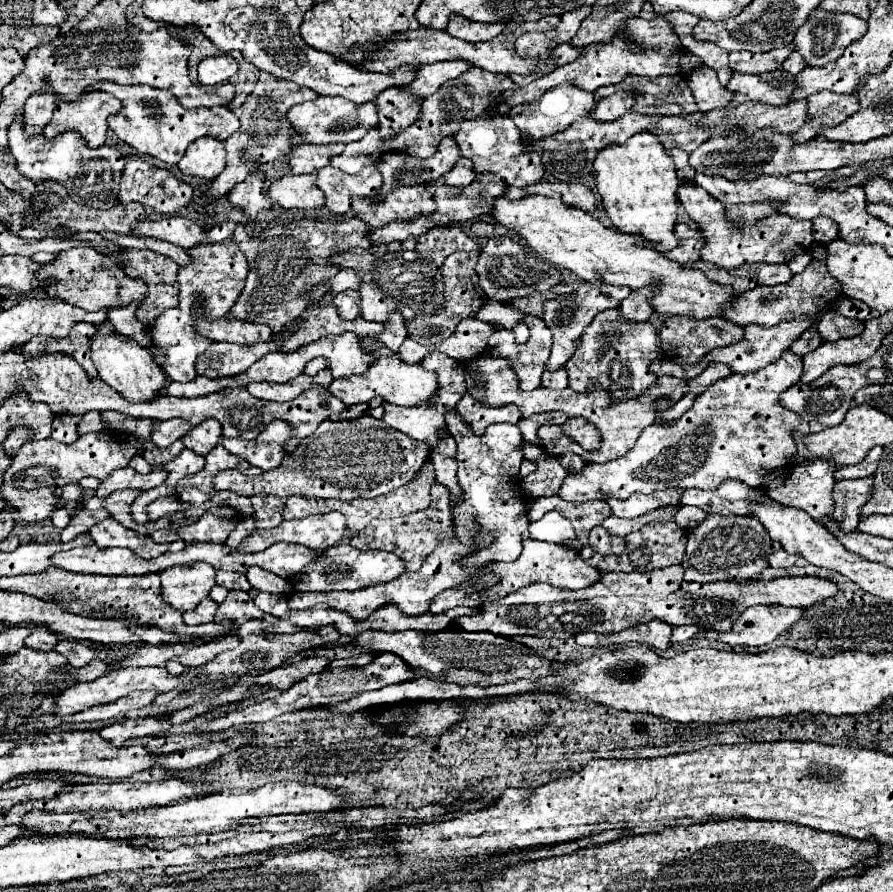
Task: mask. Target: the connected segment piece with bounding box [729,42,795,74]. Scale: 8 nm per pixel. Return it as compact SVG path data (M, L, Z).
M795 44L773 48L765 54L753 54L749 51L734 51L729 54L729 66L735 72L743 74L763 74L777 70L791 54L795 52Z

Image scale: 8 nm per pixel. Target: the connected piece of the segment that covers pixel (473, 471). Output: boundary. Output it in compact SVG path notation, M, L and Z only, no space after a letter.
M451 412L445 416L449 434L457 440L457 478L463 488L463 502L455 506L455 528L461 542L467 546L473 542L479 530L497 532L497 540L483 550L477 550L467 558L471 564L487 562L513 562L521 554L521 534L527 530L529 520L523 514L523 502L519 502L519 466L523 452L519 444L523 442L521 432L513 424L491 424L485 428L483 436L475 436L469 424L457 414Z

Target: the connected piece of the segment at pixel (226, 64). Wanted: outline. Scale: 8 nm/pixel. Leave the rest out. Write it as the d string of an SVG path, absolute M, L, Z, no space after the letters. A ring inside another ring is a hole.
M229 54L205 58L205 60L199 62L199 82L207 84L207 86L225 82L235 72L237 72L237 62Z

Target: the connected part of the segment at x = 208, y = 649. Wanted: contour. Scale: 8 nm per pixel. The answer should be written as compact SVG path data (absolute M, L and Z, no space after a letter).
M225 636L225 638L219 638L219 640L211 640L211 642L205 642L201 646L193 646L191 650L187 650L179 660L183 666L187 668L195 668L195 666L203 666L203 662L209 662L211 658L215 658L219 652L225 652L229 648L235 648L237 644L237 636Z

